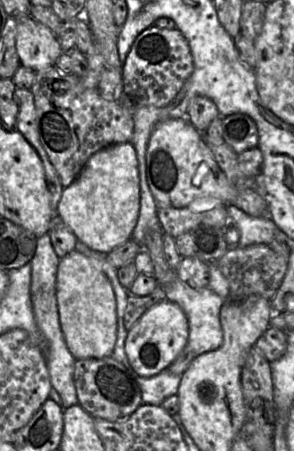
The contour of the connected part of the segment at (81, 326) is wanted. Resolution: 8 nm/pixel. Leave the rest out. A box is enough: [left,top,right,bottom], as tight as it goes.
[56,250,117,360]

